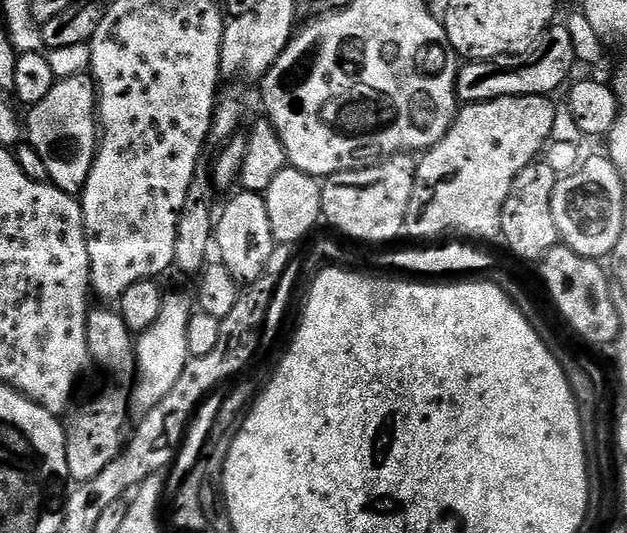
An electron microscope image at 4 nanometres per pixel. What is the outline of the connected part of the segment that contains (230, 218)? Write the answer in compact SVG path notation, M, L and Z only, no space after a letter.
M237 192L237 195L222 210L220 207L219 217L215 222L215 250L216 253L221 253L220 265L226 266L231 272L231 276L237 279L238 283L248 284L254 282L261 275L267 260L271 260L274 245L271 219L267 216L267 204L262 195Z

